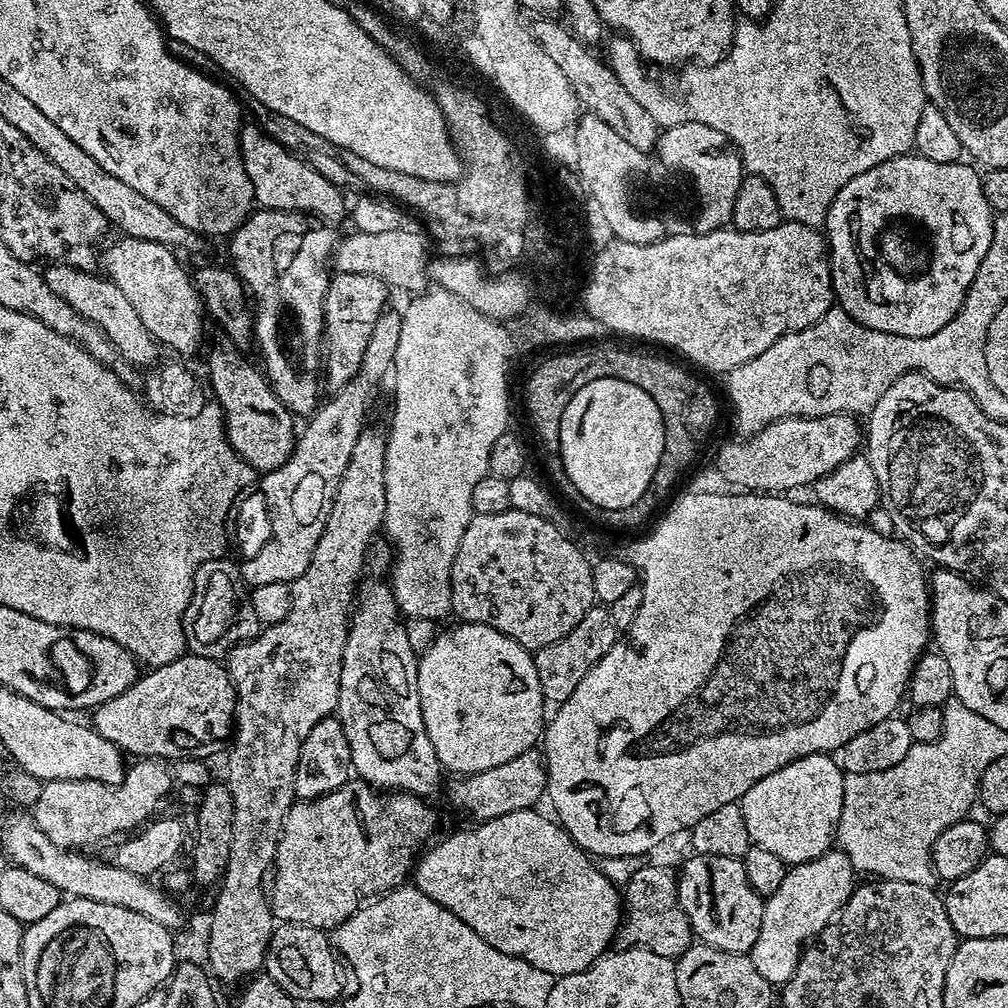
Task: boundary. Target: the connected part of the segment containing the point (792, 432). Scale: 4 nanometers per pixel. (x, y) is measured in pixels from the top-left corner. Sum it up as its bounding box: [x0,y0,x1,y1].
[716,412,862,494]

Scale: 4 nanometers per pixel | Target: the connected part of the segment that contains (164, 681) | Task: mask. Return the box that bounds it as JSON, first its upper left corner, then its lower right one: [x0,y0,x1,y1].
[90,654,236,758]

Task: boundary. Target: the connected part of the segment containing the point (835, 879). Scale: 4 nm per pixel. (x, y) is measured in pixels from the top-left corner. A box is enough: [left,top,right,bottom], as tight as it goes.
[750,850,857,985]

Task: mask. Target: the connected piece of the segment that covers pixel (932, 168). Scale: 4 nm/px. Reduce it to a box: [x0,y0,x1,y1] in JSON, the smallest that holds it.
[846,154,994,336]

